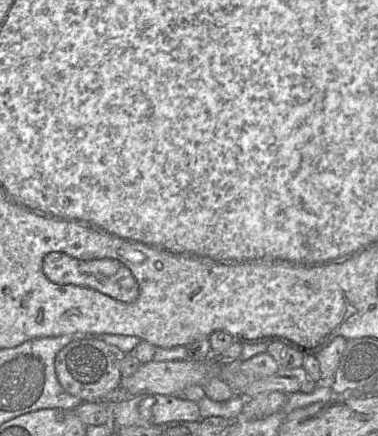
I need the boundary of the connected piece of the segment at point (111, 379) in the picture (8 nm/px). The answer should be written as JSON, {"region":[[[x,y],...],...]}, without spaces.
{"region":[[[77,340],[66,345],[56,355],[57,379],[67,393],[85,403],[104,402],[104,396],[120,386],[120,365],[124,357],[124,352],[101,340]]]}

